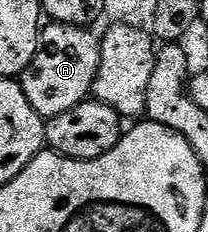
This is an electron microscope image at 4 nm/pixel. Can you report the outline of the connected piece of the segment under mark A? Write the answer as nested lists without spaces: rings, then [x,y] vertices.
[[[50,22],[41,32],[41,46],[31,65],[19,76],[23,93],[27,93],[27,101],[31,101],[31,109],[35,109],[35,113],[48,121],[86,102],[97,76],[100,56],[101,40],[92,30]]]

